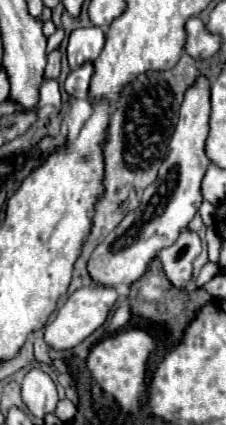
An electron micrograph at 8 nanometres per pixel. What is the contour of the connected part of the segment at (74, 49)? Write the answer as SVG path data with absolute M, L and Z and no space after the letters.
M100 27L76 29L68 43L68 63L72 69L86 61L96 61L104 49L104 31Z

